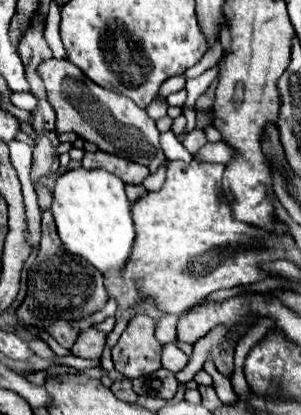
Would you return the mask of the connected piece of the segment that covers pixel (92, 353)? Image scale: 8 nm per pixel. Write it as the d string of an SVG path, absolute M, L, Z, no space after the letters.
M91 325L89 329L85 329L77 337L75 345L71 347L71 353L79 355L79 357L87 357L87 359L97 359L103 353L105 339L107 339L107 333L103 333L99 329L93 329L93 325Z

